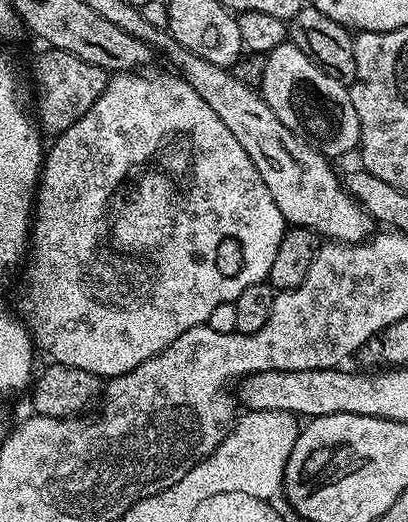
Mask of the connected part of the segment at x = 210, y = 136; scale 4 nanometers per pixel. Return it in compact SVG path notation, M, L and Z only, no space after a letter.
M115 72L108 77L105 92L101 92L93 108L89 108L73 128L58 135L46 151L33 203L27 287L19 298L18 317L30 330L36 347L42 353L44 350L51 362L81 368L100 380L121 376L157 356L157 352L173 344L181 332L206 324L209 312L213 312L217 304L235 303L245 288L264 281L273 268L273 256L277 256L277 244L281 244L285 229L281 208L273 204L265 180L261 180L257 168L253 168L253 160L249 160L245 148L237 144L233 132L221 124L221 116L193 92L183 77L174 73L147 73L151 72Z

